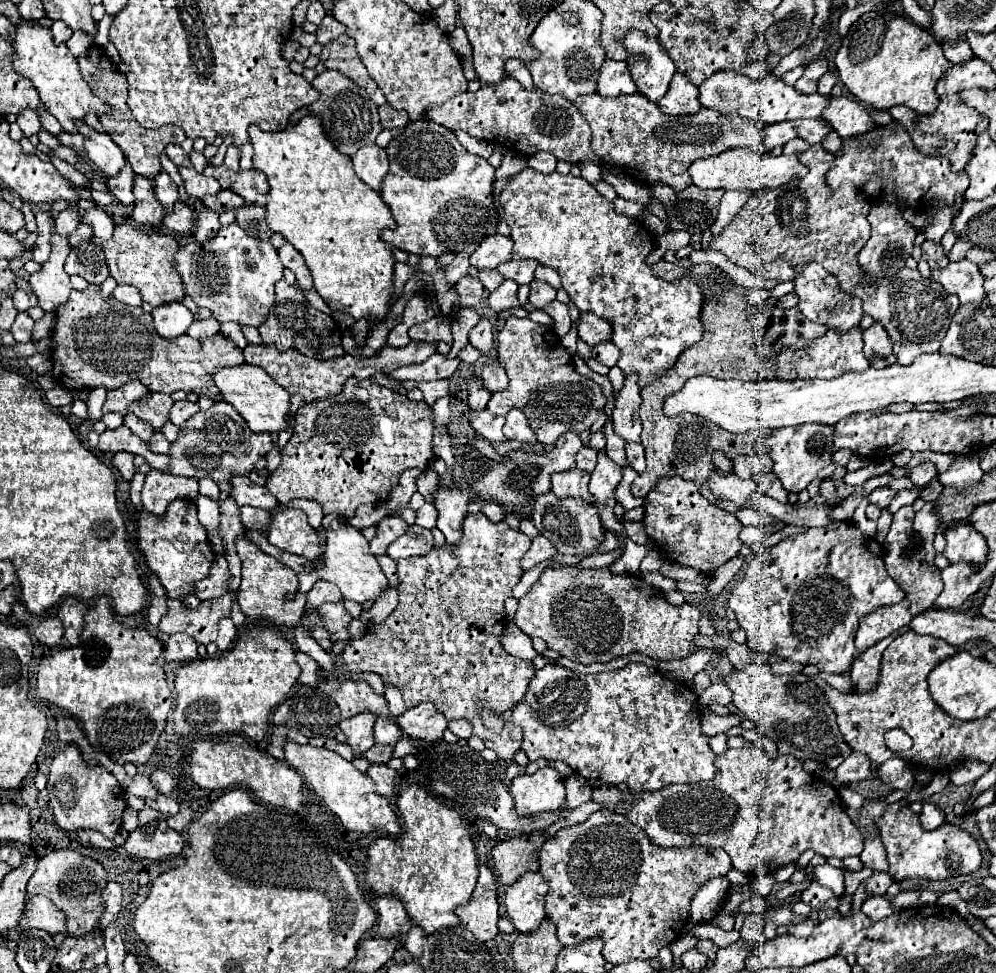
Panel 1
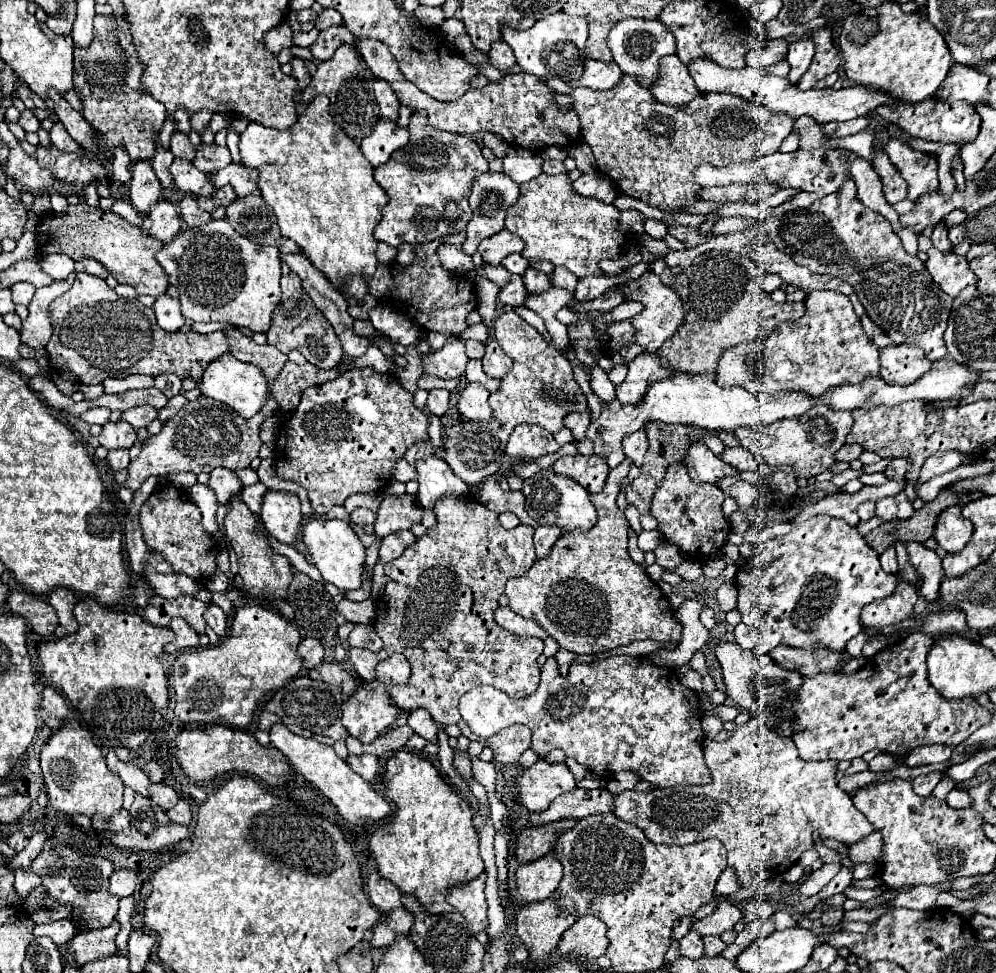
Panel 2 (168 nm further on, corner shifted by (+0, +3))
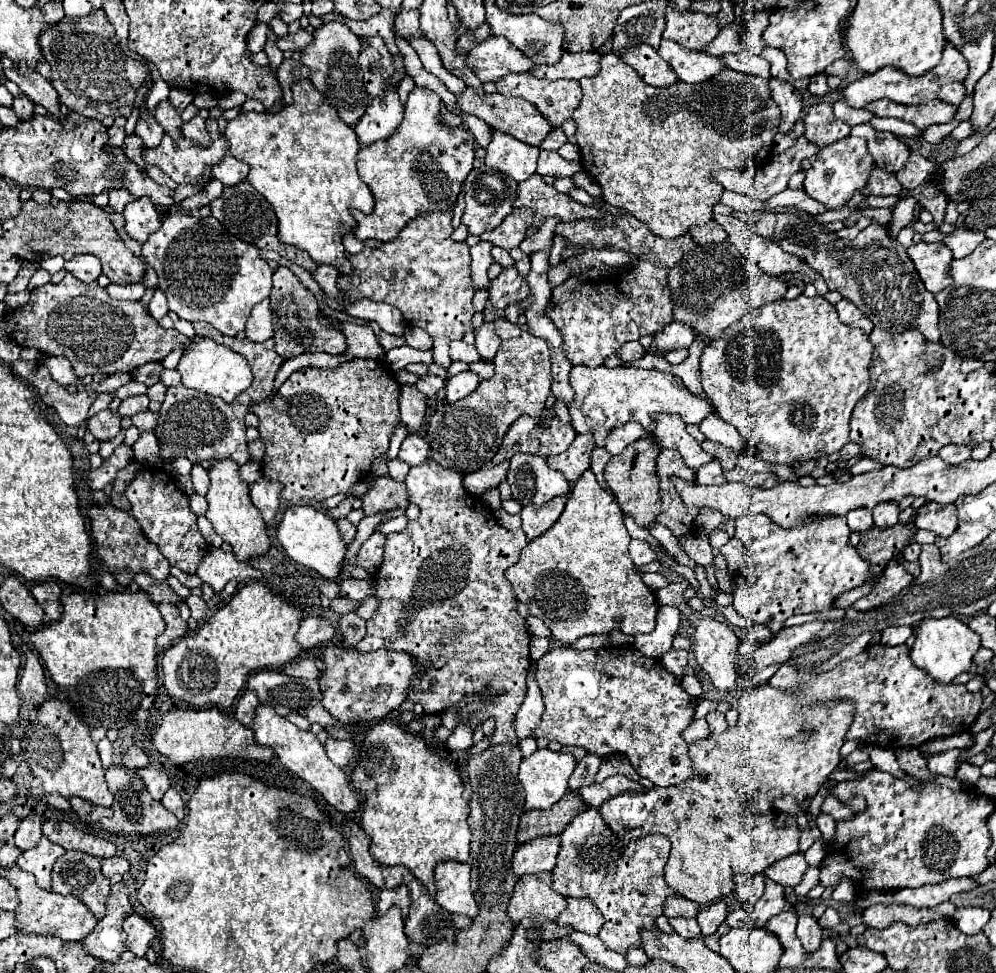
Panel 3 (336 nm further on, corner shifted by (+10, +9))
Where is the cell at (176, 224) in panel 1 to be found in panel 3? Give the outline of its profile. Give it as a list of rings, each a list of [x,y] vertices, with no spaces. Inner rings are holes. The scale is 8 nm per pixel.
[[[147,198],[129,202],[123,210],[123,216],[125,216],[125,232],[137,242],[145,242],[149,234],[157,232],[161,226],[161,216],[155,210],[153,202]]]

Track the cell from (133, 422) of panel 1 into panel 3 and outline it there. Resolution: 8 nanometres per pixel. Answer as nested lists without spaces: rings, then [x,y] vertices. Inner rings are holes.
[[[131,396],[131,398],[127,398],[127,400],[121,402],[121,406],[119,406],[117,412],[121,416],[133,416],[133,414],[143,412],[147,408],[149,408],[149,398],[147,396]]]

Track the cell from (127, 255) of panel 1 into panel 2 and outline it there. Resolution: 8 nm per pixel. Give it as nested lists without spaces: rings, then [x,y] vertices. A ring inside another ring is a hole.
[[[85,204],[69,206],[63,214],[43,214],[37,222],[37,244],[39,254],[67,254],[73,260],[83,256],[99,260],[109,274],[117,278],[119,284],[129,284],[137,290],[139,296],[163,296],[169,288],[169,278],[165,270],[155,260],[159,248],[163,248],[161,240],[155,240],[145,228],[129,224],[125,218],[113,212],[105,212],[99,208],[91,208]]]

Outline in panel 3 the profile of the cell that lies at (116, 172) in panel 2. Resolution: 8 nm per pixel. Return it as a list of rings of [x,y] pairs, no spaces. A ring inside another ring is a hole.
[[[117,116],[113,126],[107,130],[109,134],[109,146],[115,148],[115,146],[123,146],[123,138],[125,138],[125,122],[127,118],[125,116]]]

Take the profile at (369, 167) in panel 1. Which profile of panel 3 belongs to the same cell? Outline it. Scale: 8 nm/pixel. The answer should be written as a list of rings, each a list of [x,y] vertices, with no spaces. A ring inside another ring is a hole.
[[[397,84],[389,86],[385,96],[371,98],[363,118],[355,126],[361,144],[373,144],[389,138],[403,120],[403,104],[397,94]]]

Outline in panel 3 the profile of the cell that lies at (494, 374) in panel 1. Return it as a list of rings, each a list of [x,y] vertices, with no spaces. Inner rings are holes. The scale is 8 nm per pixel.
[[[483,322],[483,326],[475,330],[475,346],[483,360],[493,360],[493,356],[497,354],[501,346],[501,340],[495,332],[493,322]]]

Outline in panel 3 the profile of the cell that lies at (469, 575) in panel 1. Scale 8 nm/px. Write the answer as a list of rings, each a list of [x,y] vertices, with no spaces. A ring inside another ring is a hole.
[[[431,458],[411,468],[405,486],[409,502],[415,502],[421,508],[421,514],[417,520],[411,520],[405,530],[387,534],[383,564],[375,574],[375,596],[379,598],[379,610],[375,618],[367,620],[367,634],[355,648],[359,652],[371,652],[379,648],[409,652],[421,666],[419,674],[415,676],[415,686],[409,690],[409,700],[421,702],[425,714],[443,712],[449,706],[455,706],[465,694],[473,692],[479,696],[479,700],[465,706],[459,716],[461,722],[465,722],[467,714],[469,726],[475,728],[493,716],[493,744],[517,742],[513,720],[525,698],[527,668],[531,664],[531,636],[525,630],[525,620],[517,612],[519,602],[513,594],[511,582],[505,578],[505,570],[517,562],[521,550],[527,544],[527,538],[523,530],[509,532],[503,528],[495,520],[493,512],[485,508],[481,498],[467,494],[461,480],[461,474],[441,468]],[[487,696],[495,696],[495,700],[491,704],[485,704]]]

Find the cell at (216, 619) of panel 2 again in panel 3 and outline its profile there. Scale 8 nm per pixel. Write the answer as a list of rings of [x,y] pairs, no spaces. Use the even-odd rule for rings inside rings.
[[[191,594],[185,602],[187,602],[187,606],[189,606],[189,610],[191,610],[191,616],[193,616],[195,620],[201,620],[201,618],[207,616],[207,604],[205,604],[205,600],[203,600],[201,596]]]

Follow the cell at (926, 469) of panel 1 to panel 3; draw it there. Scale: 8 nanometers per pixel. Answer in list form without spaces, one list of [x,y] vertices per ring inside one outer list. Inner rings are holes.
[[[951,444],[951,446],[945,446],[939,452],[939,458],[943,458],[947,464],[961,464],[961,462],[971,458],[971,450],[973,448],[969,448],[969,446],[955,446],[955,444]]]

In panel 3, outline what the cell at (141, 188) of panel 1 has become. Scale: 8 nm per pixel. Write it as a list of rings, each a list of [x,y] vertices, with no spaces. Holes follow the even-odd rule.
[[[131,134],[125,138],[125,144],[123,144],[123,150],[127,154],[127,158],[131,162],[137,162],[137,164],[145,164],[141,152],[143,152],[143,140],[137,136],[137,134]]]

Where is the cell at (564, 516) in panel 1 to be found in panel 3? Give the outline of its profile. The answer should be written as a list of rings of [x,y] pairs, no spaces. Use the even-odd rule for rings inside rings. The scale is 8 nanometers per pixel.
[[[515,454],[509,462],[507,482],[513,492],[513,500],[525,504],[543,506],[555,496],[569,492],[571,482],[563,478],[557,470],[551,470],[541,456],[533,454]]]

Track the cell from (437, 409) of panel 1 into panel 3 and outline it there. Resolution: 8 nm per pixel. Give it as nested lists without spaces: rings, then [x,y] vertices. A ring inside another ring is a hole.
[[[427,374],[427,376],[419,378],[415,386],[417,386],[425,396],[433,396],[433,394],[437,394],[437,392],[445,386],[445,382],[443,382],[443,378],[439,378],[439,376]]]

